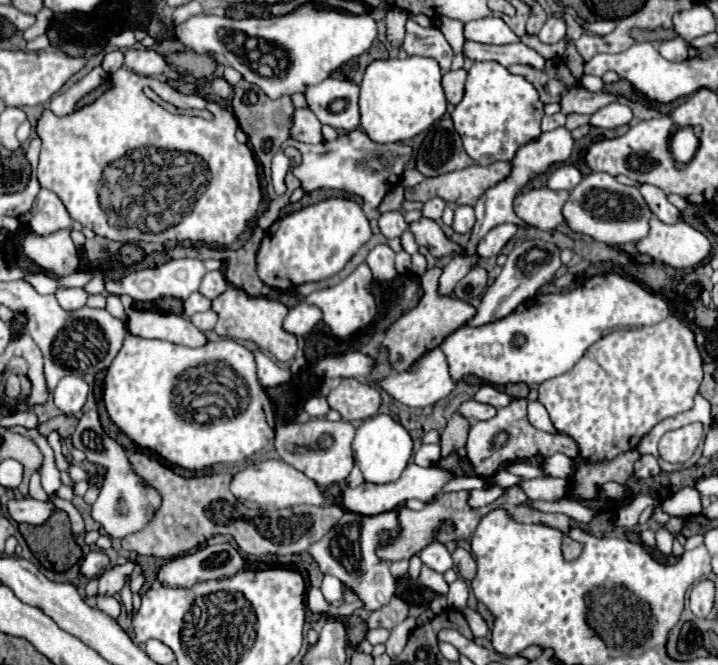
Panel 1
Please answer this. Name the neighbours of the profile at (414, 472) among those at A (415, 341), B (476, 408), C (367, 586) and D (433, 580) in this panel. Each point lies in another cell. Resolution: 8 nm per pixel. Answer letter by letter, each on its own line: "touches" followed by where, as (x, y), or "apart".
A: apart
B: apart
C: touches (373, 514)
D: apart

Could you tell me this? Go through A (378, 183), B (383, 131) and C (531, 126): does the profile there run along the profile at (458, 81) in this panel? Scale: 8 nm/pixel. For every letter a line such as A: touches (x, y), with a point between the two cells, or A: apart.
A: apart
B: touches (443, 88)
C: touches (464, 89)

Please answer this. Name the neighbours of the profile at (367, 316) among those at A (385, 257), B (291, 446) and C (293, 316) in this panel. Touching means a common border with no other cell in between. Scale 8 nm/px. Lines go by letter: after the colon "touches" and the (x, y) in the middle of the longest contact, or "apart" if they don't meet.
A: touches (370, 270)
B: apart
C: touches (317, 307)

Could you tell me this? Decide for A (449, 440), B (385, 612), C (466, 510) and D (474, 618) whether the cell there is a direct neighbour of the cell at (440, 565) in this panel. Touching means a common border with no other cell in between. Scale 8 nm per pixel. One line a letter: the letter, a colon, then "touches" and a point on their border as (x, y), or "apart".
A: apart
B: apart
C: touches (430, 543)
D: apart

